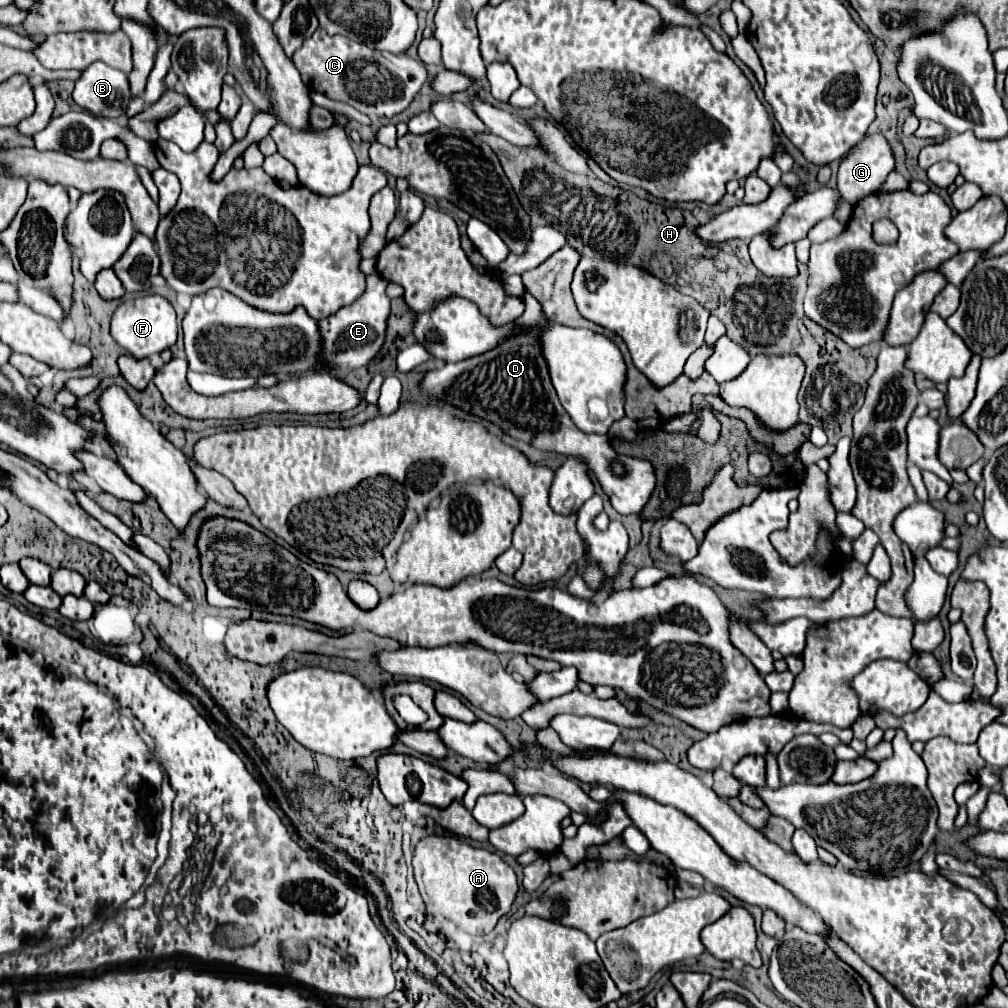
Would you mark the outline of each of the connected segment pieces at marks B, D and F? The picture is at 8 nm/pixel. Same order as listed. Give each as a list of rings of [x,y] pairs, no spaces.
[[[95,61],[75,83],[73,101],[93,115],[117,119],[131,103],[127,75],[101,61]]]
[[[531,333],[511,337],[509,343],[505,341],[485,355],[459,363],[445,363],[427,371],[419,383],[419,397],[445,399],[453,407],[497,425],[503,433],[531,443],[543,453],[577,457],[597,477],[603,493],[622,515],[639,513],[655,487],[655,473],[649,461],[619,455],[609,445],[607,435],[587,435],[575,427],[553,391],[537,339]]]
[[[147,295],[137,297],[135,301],[123,301],[111,319],[111,335],[113,339],[133,357],[145,359],[153,353],[161,353],[175,345],[177,341],[177,323],[175,323],[175,309],[171,303],[161,295]]]

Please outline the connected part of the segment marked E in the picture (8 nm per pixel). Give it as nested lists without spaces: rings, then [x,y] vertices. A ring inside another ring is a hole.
[[[375,273],[366,279],[365,291],[361,295],[361,299],[353,301],[347,307],[341,307],[335,315],[321,319],[319,321],[319,329],[323,335],[323,357],[327,361],[327,369],[331,375],[337,373],[347,373],[355,367],[363,367],[369,361],[373,361],[383,343],[385,343],[385,331],[387,331],[387,319],[391,313],[391,301],[385,295],[385,287],[387,281]]]

